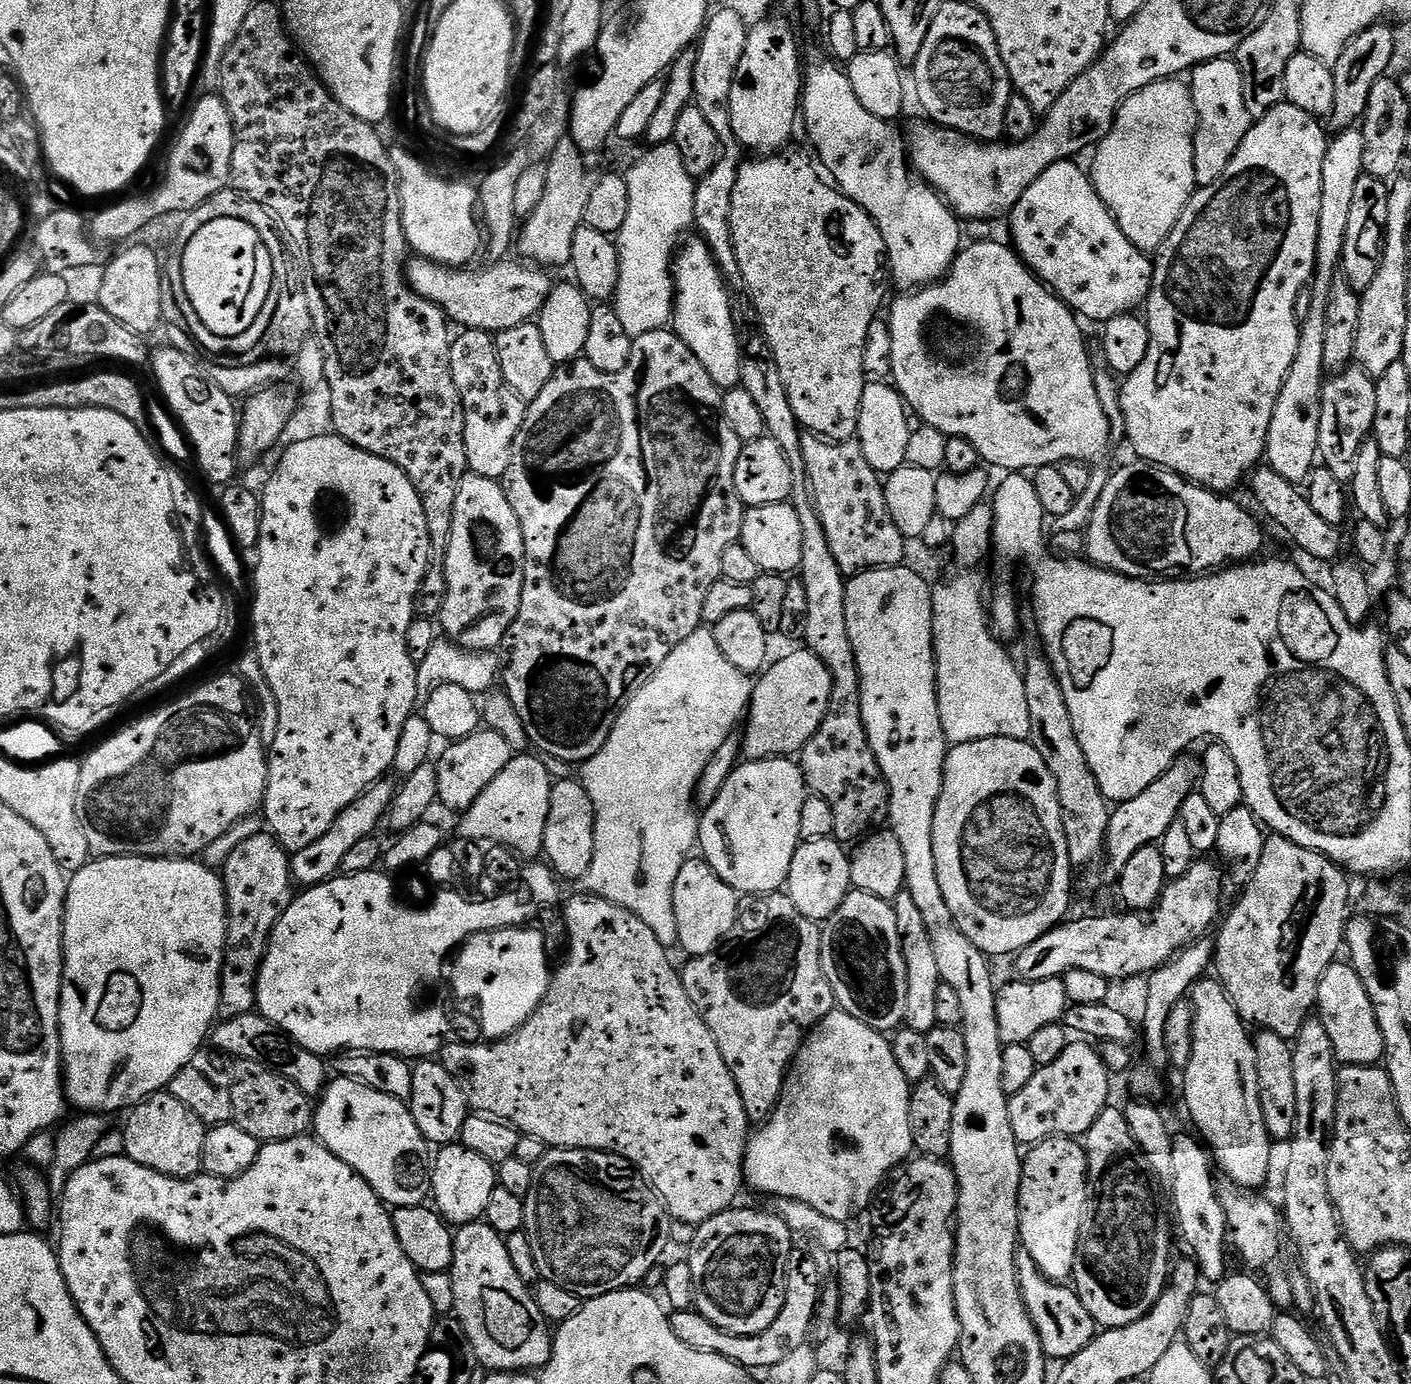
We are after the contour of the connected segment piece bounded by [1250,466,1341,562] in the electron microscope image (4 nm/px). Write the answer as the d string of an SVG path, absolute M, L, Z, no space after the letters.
M1260 466L1251 473L1252 496L1260 503L1260 508L1305 552L1316 560L1332 562L1341 555L1340 531L1335 524L1326 522L1310 507L1307 495L1297 485L1290 483L1282 474L1272 468Z

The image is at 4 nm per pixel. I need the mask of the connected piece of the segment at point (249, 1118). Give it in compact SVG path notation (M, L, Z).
M236 1060L231 1065L232 1077L232 1118L246 1134L254 1134L262 1142L289 1140L303 1136L314 1124L313 1097L302 1094L290 1078L278 1074L267 1064Z

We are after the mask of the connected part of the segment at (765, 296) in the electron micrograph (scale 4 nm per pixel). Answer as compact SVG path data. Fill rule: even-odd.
M785 151L783 154L768 154L763 158L756 158L753 164L741 163L738 170L738 182L734 186L734 202L730 206L730 226L732 227L732 241L734 250L738 254L740 267L739 279L744 280L748 292L752 295L752 304L756 307L756 316L764 327L763 339L766 347L772 352L772 359L778 366L778 374L782 374L782 386L786 386L786 394L790 398L790 406L794 406L794 414L798 418L801 429L815 432L825 440L850 440L855 437L858 426L858 410L862 406L862 390L866 383L864 377L864 347L868 344L868 331L876 320L876 315L885 307L884 295L888 288L884 285L890 276L888 251L886 242L880 233L880 227L869 216L868 211L862 206L845 196L839 188L833 186L818 171L817 165L811 159L799 156L796 152Z

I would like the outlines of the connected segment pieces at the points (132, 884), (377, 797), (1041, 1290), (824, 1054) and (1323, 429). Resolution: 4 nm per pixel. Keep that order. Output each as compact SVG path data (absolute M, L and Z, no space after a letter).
M102 856L89 860L88 864L77 872L71 873L68 880L68 896L64 900L64 977L60 987L60 1048L64 1052L64 1078L66 1081L66 1096L81 1113L110 1112L123 1113L131 1110L147 1100L149 1096L155 1096L163 1092L171 1085L172 1079L188 1065L194 1057L205 1047L210 1033L221 1015L220 1010L220 975L224 969L224 947L226 946L226 934L228 933L228 903L224 893L224 881L217 869L208 867L200 858L165 858L163 856Z
M385 778L371 784L350 807L342 810L334 826L330 826L330 830L326 830L326 834L322 834L318 842L306 846L306 850L291 857L292 879L301 889L313 888L316 884L325 884L327 880L331 880L340 872L342 858L346 858L346 853L356 843L362 842L364 836L371 836L377 831L375 828L387 817L388 807L392 805L392 799L396 796L397 785L391 784L390 781L391 779Z
M1023 1250L1016 1253L1016 1273L1020 1283L1020 1296L1034 1322L1036 1333L1040 1335L1042 1350L1049 1361L1068 1360L1098 1335L1098 1325L1094 1318L1090 1318L1090 1310L1082 1306L1082 1298L1076 1293L1075 1287L1046 1279L1036 1270L1034 1258L1030 1258L1030 1254Z
M834 1010L830 1014L826 1014L826 1018L822 1018L816 1024L815 1029L808 1033L808 1038L805 1040L803 1046L801 1046L799 1052L796 1053L795 1061L791 1068L788 1069L788 1077L784 1079L784 1089L780 1095L780 1101L776 1104L775 1110L768 1113L767 1120L763 1124L759 1125L748 1137L748 1149L744 1155L744 1183L750 1189L753 1188L756 1192L761 1192L764 1196L772 1196L771 1198L782 1198L782 1199L794 1199L798 1202L806 1203L807 1206L813 1207L814 1210L820 1214L825 1215L826 1218L836 1219L840 1221L851 1221L851 1216L856 1216L860 1211L867 1209L869 1205L873 1203L874 1197L877 1192L880 1191L880 1185L887 1180L888 1176L896 1168L899 1168L905 1160L909 1159L913 1155L914 1149L912 1147L912 1135L910 1134L910 1098L912 1097L912 1089L905 1076L902 1074L902 1069L898 1066L898 1062L894 1058L894 1050L892 1049L892 1041L885 1033L875 1032L870 1026L866 1026L866 1022L858 1022L858 1018L854 1018L849 1012L841 1012Z
M1349 366L1342 372L1329 375L1320 395L1320 421L1318 422L1318 460L1334 478L1351 482L1358 450L1372 436L1374 409L1378 390L1373 377L1359 366Z

